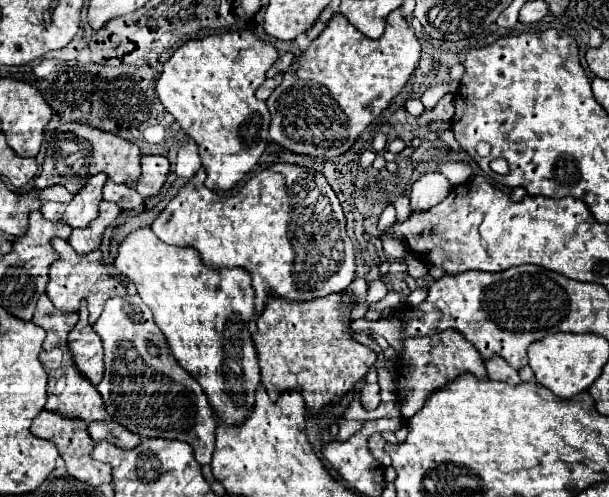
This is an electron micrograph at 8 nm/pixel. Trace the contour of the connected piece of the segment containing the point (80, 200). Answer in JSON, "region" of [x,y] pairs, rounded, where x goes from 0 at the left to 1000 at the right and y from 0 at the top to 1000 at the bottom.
{"region":[[[172,348],[153,352],[136,380],[120,396],[117,408],[94,408],[77,404],[67,416],[67,429],[80,445],[107,445],[117,457],[143,457],[163,433],[163,404],[166,380],[176,364]]]}

